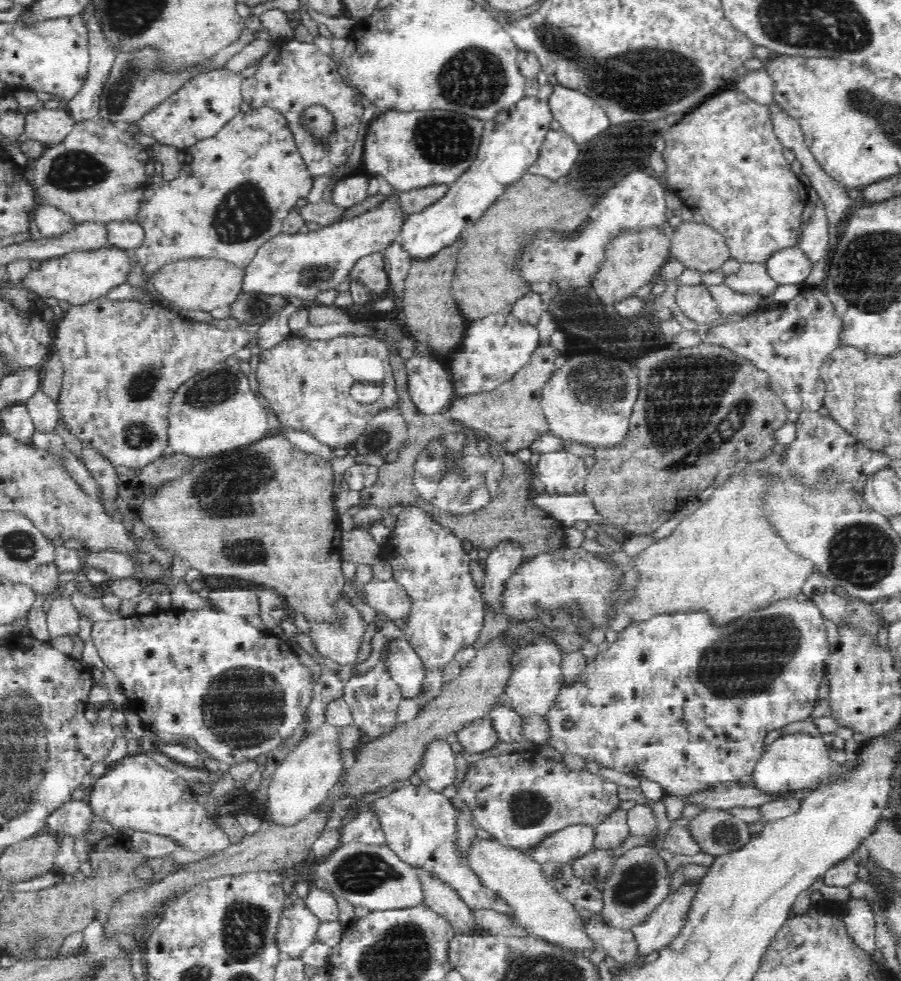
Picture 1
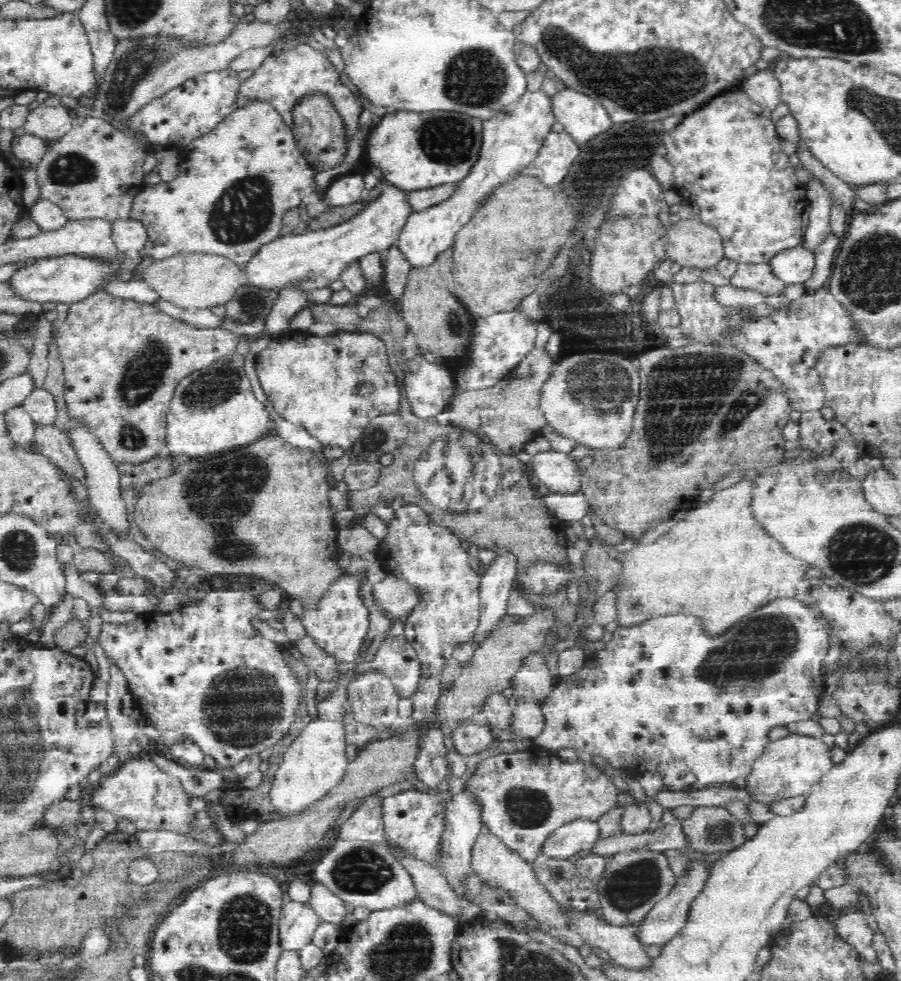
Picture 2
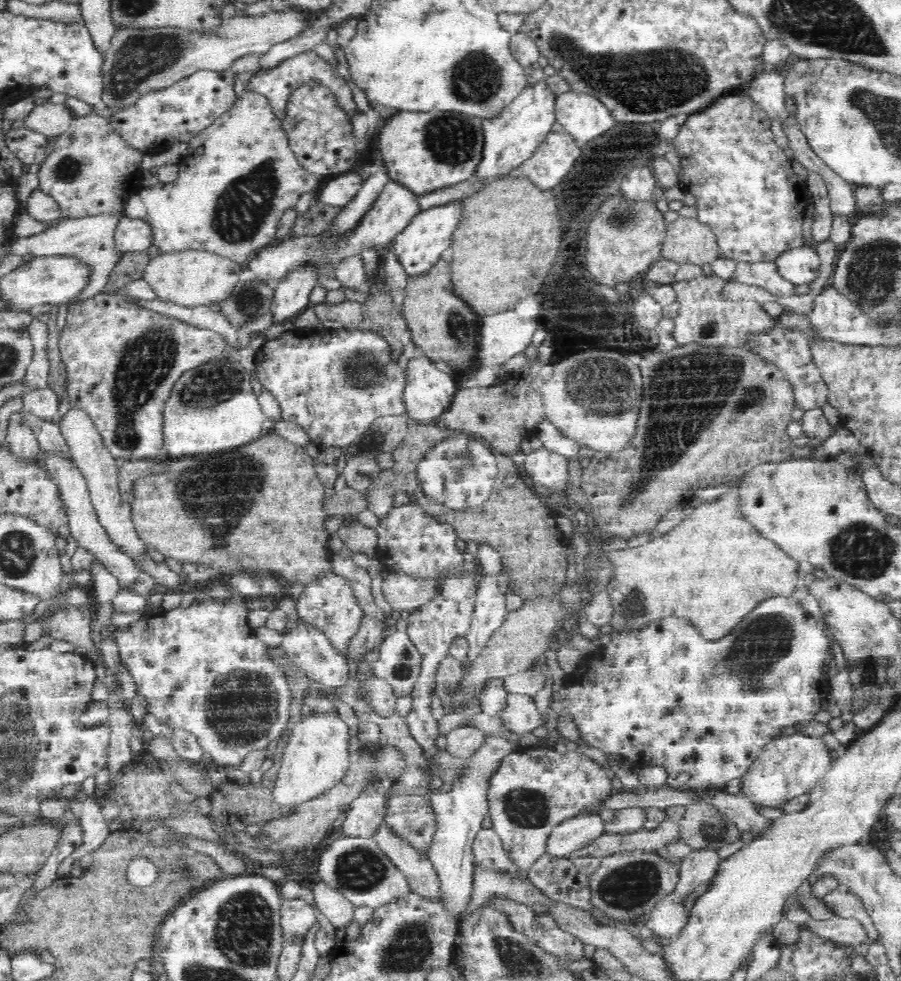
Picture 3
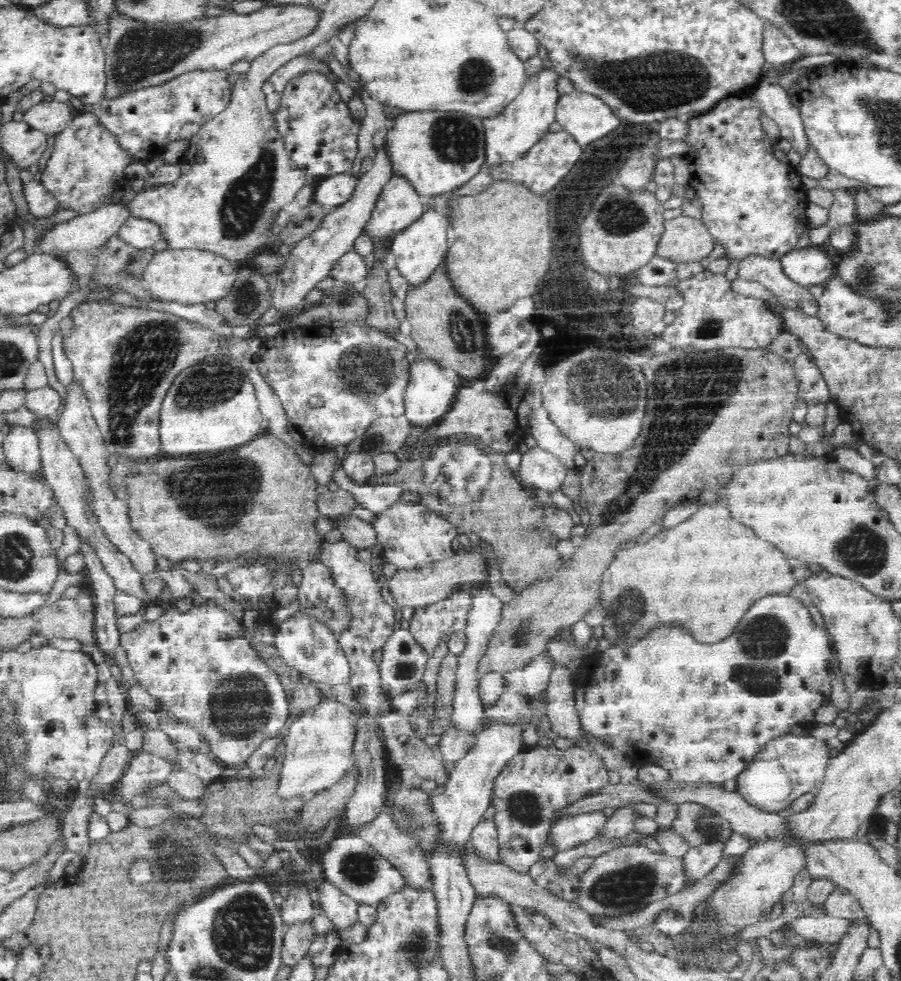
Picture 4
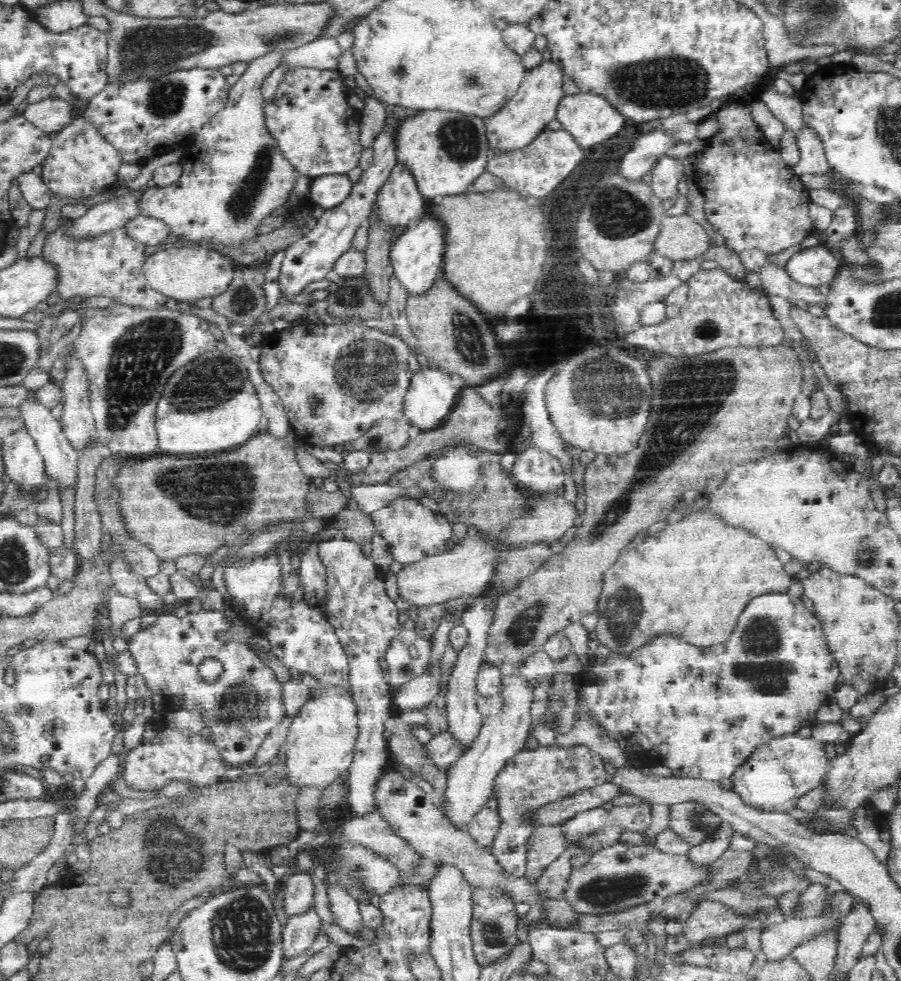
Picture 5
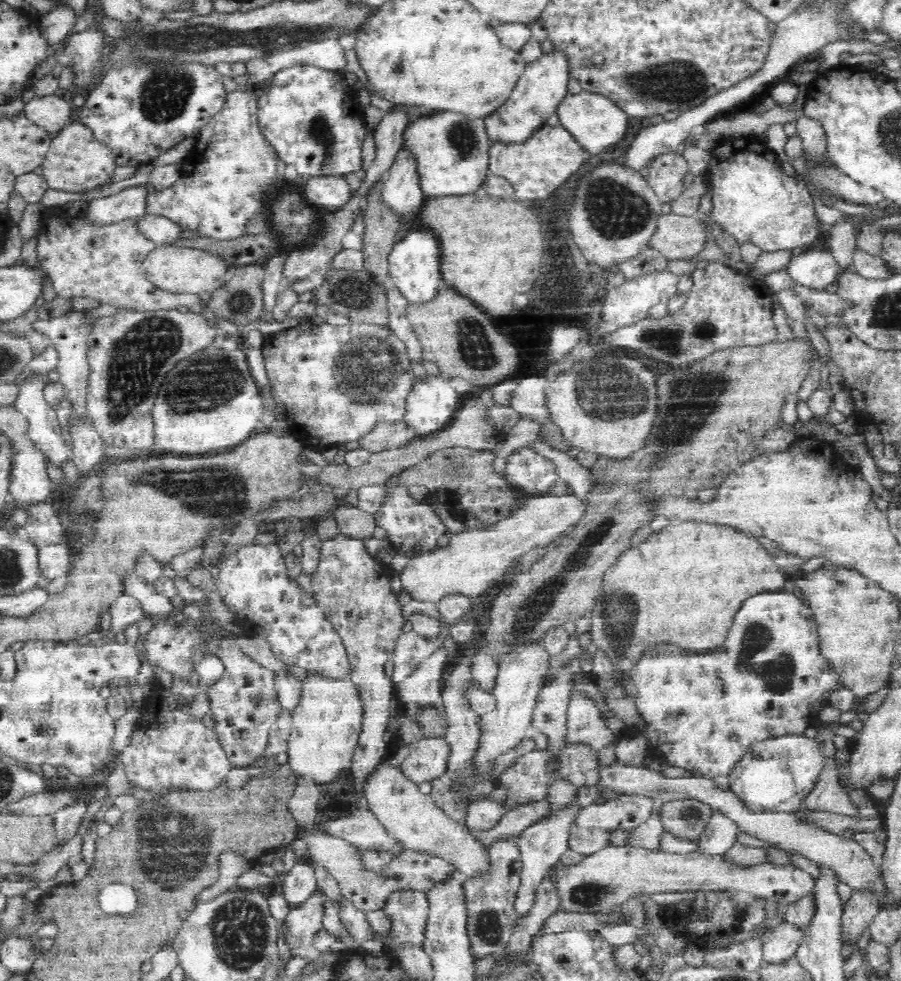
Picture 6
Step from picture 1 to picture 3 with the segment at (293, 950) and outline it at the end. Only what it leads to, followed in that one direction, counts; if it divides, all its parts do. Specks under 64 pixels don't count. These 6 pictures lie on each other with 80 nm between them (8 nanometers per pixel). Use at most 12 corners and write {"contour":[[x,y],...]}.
{"contour":[[304,897],[282,899],[284,936],[304,938],[316,915]]}

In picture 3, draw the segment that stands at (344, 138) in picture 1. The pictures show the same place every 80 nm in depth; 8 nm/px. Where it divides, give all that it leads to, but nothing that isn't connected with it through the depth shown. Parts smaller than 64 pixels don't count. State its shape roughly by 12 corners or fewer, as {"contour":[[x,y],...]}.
{"contour":[[314,50],[255,71],[245,85],[266,96],[281,121],[289,92],[318,79],[352,118],[346,79]]}

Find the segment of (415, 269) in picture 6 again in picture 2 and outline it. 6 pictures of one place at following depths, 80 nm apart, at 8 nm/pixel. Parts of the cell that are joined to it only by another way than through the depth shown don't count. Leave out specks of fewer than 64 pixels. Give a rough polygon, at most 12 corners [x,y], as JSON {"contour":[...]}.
{"contour":[[527,90],[484,121],[480,157],[438,206],[414,211],[396,247],[427,268],[495,187],[552,131],[552,97]]}

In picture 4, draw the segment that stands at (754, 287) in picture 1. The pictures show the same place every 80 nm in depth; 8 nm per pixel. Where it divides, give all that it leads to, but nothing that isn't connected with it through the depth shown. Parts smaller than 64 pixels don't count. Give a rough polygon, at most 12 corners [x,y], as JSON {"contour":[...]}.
{"contour":[[740,259],[740,277],[762,283],[777,299],[812,300],[784,273],[781,260]]}

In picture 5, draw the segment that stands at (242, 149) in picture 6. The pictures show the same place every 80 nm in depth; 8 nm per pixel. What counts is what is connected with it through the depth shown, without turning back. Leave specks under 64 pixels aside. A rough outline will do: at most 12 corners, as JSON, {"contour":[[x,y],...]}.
{"contour":[[274,50],[184,144],[140,214],[186,240],[258,235],[299,174],[266,129]]}

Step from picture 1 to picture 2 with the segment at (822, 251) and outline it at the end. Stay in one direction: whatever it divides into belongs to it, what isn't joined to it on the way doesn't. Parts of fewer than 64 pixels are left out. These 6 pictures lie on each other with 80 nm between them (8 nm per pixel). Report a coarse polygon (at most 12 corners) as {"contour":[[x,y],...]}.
{"contour":[[815,177],[803,186],[811,205],[802,246],[814,252],[830,236],[833,200]]}

